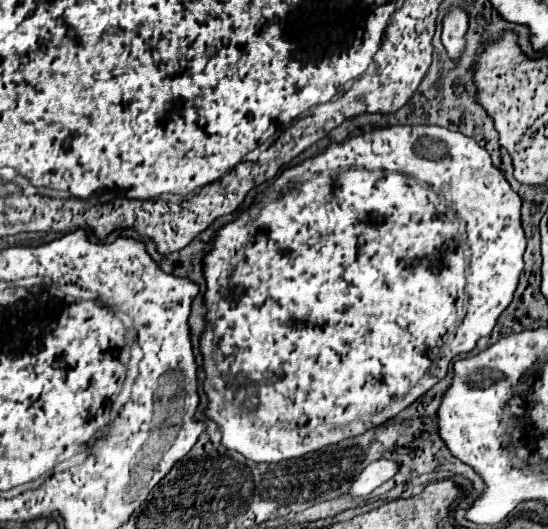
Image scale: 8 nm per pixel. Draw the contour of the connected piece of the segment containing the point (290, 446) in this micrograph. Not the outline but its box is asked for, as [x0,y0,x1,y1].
[202,126,527,462]

